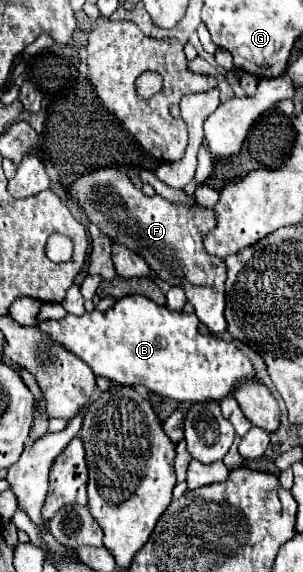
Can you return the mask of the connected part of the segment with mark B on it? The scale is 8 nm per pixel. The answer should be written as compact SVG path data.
M123 296L107 312L93 310L83 316L67 314L63 320L45 320L39 328L45 336L51 336L51 340L57 340L57 344L63 344L63 348L81 358L95 376L103 376L125 386L141 384L155 394L179 400L183 404L207 398L221 400L231 394L239 382L255 376L251 360L233 342L199 332L199 320L195 314L189 316L183 312L173 312L167 306L157 306L145 296Z

